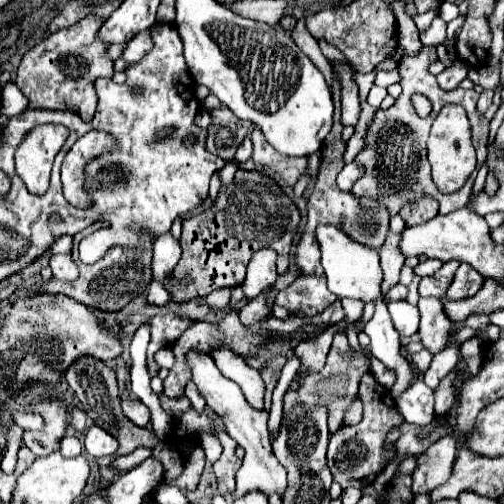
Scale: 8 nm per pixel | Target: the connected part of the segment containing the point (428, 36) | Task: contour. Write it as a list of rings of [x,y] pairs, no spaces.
[[[435,17],[433,23],[429,25],[429,29],[425,31],[419,31],[419,39],[423,45],[439,45],[445,41],[445,29],[447,29],[447,23],[441,19],[441,17]]]

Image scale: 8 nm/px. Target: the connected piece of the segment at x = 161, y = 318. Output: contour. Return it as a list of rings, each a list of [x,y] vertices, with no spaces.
[[[165,313],[165,315],[155,315],[147,319],[147,325],[151,327],[151,341],[149,341],[149,349],[147,349],[147,361],[149,361],[149,371],[151,375],[159,373],[159,365],[155,363],[153,355],[161,349],[161,347],[171,347],[177,337],[183,335],[183,331],[187,327],[191,327],[195,323],[195,319],[191,317],[179,317],[175,313]]]

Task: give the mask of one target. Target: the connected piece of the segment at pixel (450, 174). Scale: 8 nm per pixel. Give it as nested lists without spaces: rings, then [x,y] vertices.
[[[443,107],[437,115],[427,141],[429,163],[434,183],[442,193],[458,191],[477,165],[476,152],[471,142],[471,129],[467,115],[459,107]]]

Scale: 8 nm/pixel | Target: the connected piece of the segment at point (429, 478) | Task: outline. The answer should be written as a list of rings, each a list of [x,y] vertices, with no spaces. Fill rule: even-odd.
[[[447,435],[419,457],[419,467],[413,473],[415,491],[429,491],[431,487],[435,489],[435,485],[441,485],[441,481],[447,481],[455,461],[455,439],[455,435]]]

